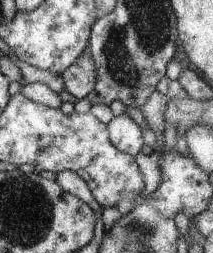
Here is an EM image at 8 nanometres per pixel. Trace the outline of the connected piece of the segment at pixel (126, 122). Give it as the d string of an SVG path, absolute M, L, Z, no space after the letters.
M127 115L115 116L107 127L109 139L118 150L133 157L141 152L144 145L141 128L132 118Z

